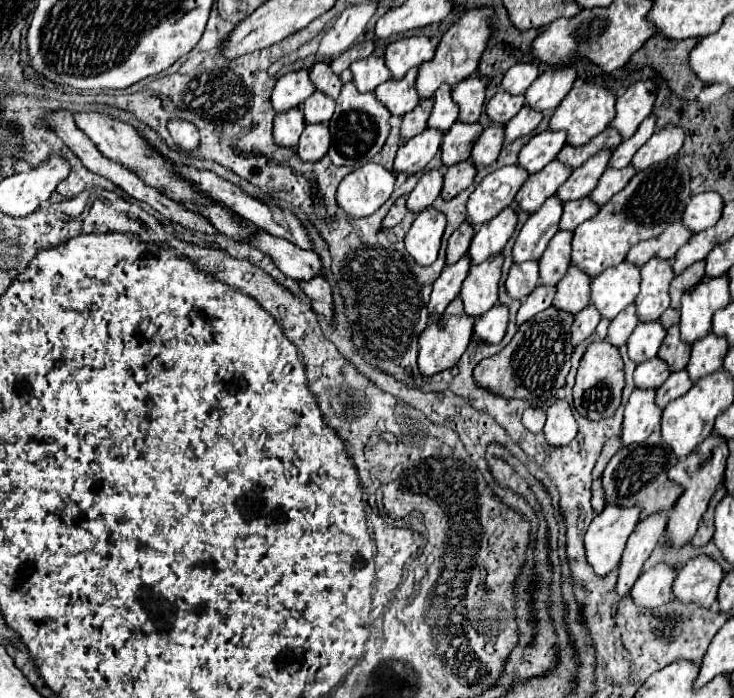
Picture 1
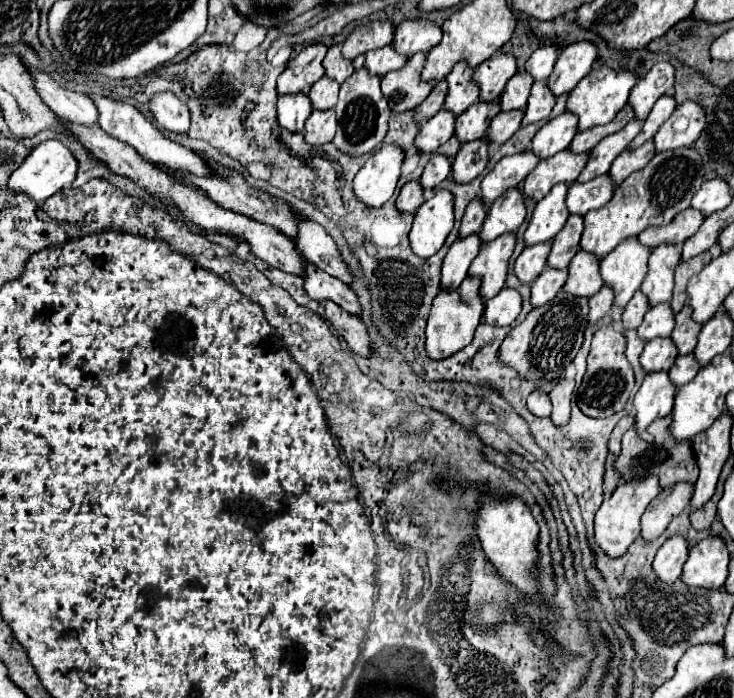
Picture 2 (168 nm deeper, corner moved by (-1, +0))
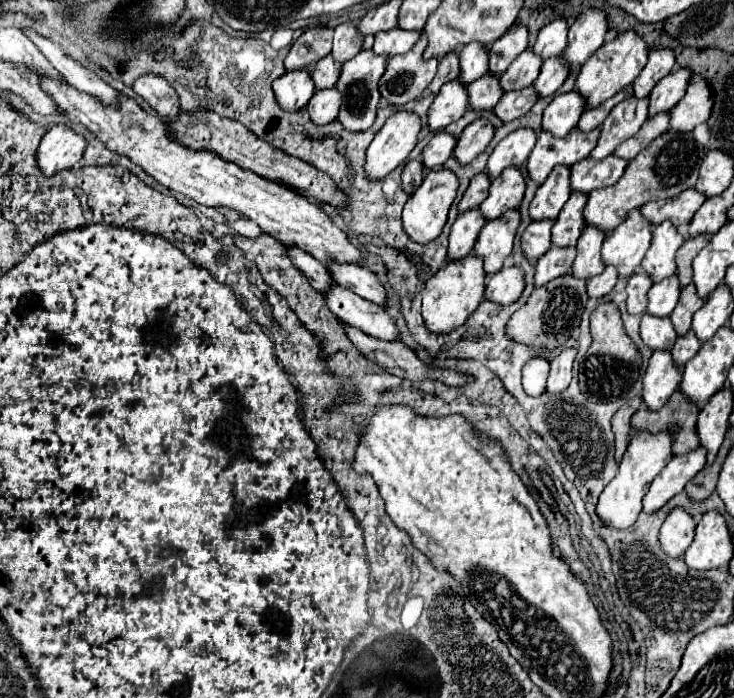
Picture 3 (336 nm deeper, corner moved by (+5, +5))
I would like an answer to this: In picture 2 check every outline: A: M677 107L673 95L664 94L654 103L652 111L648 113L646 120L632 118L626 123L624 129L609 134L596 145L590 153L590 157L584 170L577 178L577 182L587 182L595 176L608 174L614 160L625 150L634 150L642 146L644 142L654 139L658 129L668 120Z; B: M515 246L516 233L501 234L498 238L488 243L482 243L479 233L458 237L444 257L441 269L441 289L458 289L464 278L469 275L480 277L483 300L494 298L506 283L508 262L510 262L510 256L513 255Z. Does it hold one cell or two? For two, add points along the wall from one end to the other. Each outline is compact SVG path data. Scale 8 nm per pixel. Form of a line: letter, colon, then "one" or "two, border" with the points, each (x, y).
A: two, border (644, 121), (641, 130), (631, 140), (629, 148)
B: two, border (483, 243), (469, 265), (468, 274)

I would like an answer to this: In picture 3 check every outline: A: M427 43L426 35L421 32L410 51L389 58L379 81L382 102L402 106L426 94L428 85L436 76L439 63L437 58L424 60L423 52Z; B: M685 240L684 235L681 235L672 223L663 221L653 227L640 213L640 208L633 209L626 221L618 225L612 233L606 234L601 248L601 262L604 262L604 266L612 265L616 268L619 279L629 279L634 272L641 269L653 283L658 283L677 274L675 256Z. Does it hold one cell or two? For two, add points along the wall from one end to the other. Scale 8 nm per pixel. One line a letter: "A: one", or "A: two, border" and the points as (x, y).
A: one
B: two, border (653, 227), (650, 244), (643, 255), (640, 268)

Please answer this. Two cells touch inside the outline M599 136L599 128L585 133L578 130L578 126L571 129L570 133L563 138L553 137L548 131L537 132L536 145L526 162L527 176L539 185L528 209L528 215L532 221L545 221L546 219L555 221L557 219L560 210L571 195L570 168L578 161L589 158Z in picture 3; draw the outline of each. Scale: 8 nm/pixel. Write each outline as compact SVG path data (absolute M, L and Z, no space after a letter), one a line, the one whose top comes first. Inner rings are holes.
M577 126L563 138L553 137L548 131L540 130L534 150L526 162L527 176L534 183L542 185L557 165L572 168L578 161L589 158L599 136L599 128L585 133L578 130Z
M557 165L546 181L538 186L530 203L528 215L532 221L555 221L571 195L570 168Z

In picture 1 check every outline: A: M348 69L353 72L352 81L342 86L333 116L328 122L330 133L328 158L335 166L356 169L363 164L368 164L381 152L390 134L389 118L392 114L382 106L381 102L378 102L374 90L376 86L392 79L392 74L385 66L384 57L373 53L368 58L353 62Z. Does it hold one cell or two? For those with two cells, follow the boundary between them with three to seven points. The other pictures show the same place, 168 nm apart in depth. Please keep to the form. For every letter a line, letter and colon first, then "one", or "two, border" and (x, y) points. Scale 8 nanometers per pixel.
A: two, border (352, 80), (355, 88), (360, 93), (373, 92)

